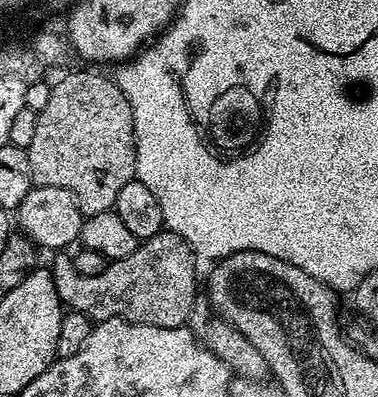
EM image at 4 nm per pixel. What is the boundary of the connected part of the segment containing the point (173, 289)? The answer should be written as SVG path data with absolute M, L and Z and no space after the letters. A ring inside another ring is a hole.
M167 230L154 238L137 243L134 254L113 260L102 274L80 276L74 270L72 256L60 254L50 271L61 304L71 311L89 316L93 322L129 320L146 326L185 327L196 305L196 264L198 257L192 247L178 234Z

